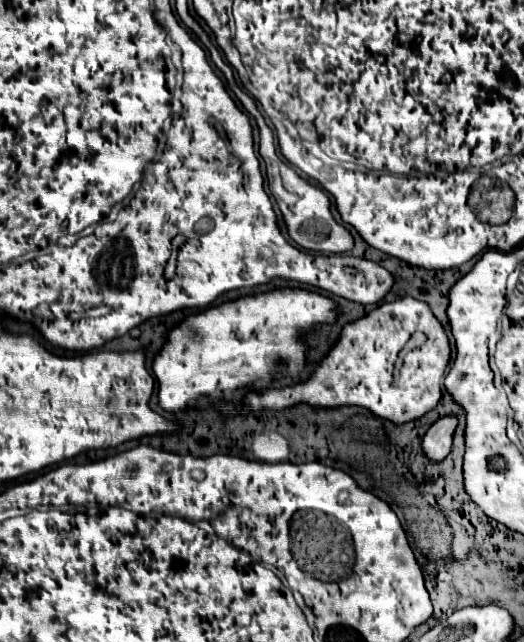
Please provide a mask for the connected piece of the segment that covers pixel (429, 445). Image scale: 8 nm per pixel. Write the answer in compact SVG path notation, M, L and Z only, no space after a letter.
M444 416L428 428L426 436L422 438L422 452L426 460L442 462L450 454L454 428L456 428L454 416Z

